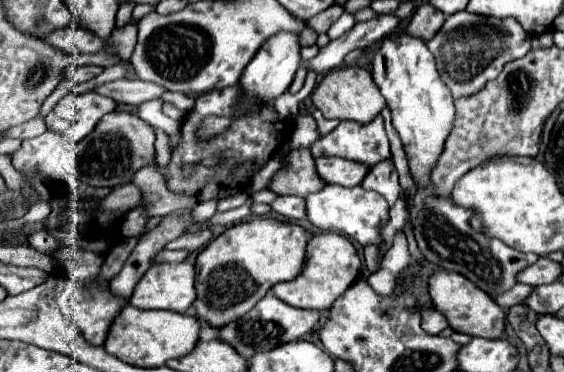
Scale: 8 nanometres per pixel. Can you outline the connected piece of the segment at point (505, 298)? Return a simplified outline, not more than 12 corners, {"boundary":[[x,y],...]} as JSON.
{"boundary":[[517,284],[509,294],[497,298],[501,306],[525,302],[533,286]]}

